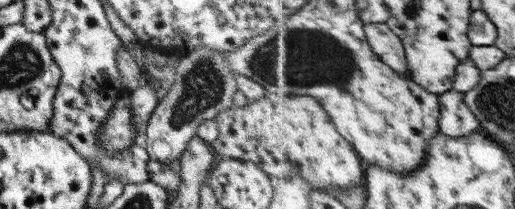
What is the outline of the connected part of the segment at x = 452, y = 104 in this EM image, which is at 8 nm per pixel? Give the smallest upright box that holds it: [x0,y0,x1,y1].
[440,89,481,138]

